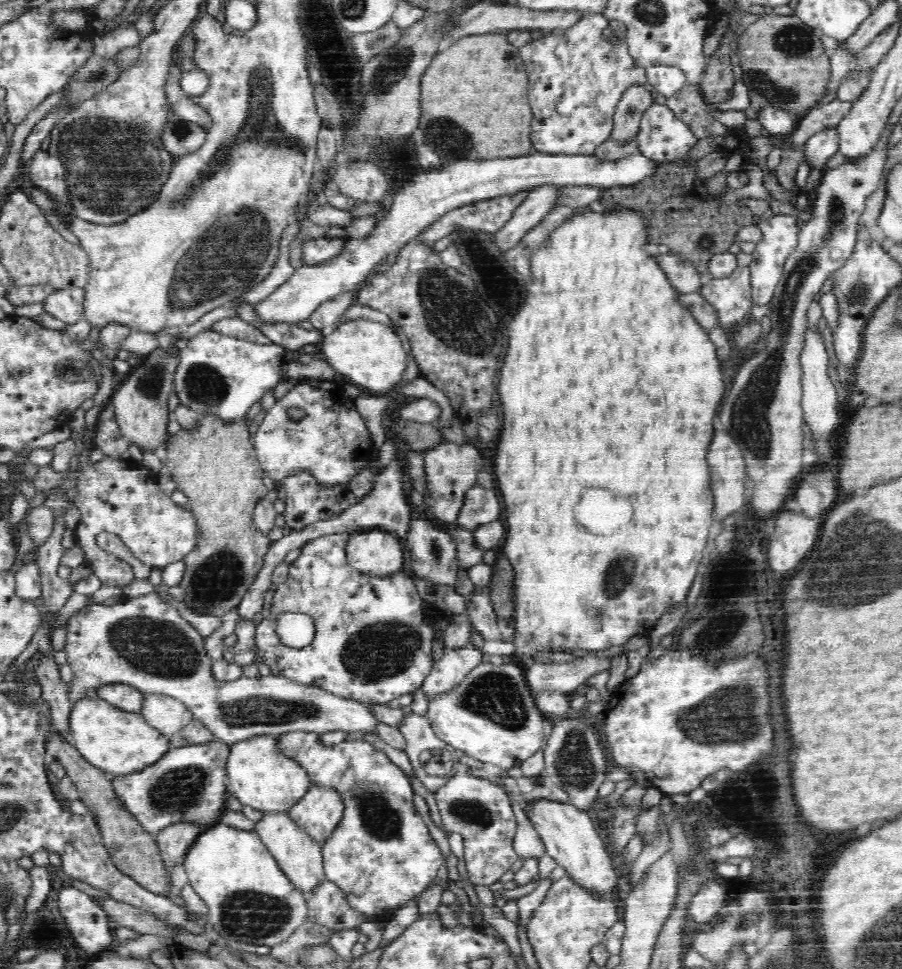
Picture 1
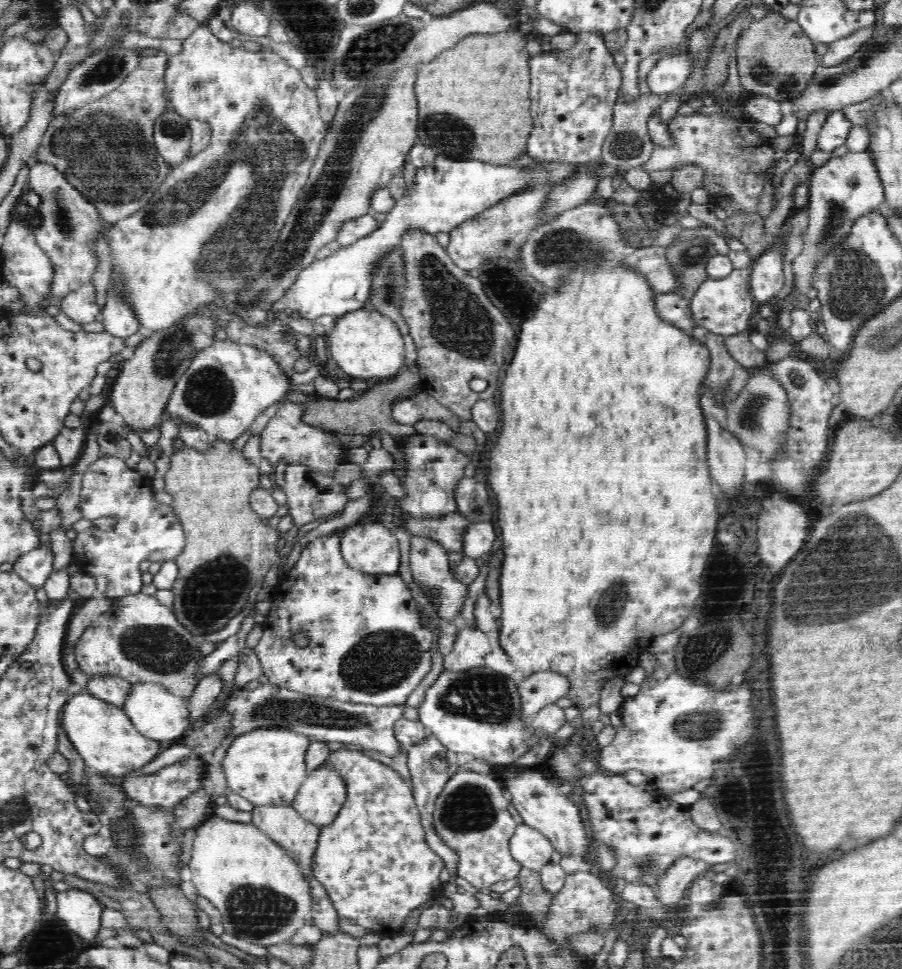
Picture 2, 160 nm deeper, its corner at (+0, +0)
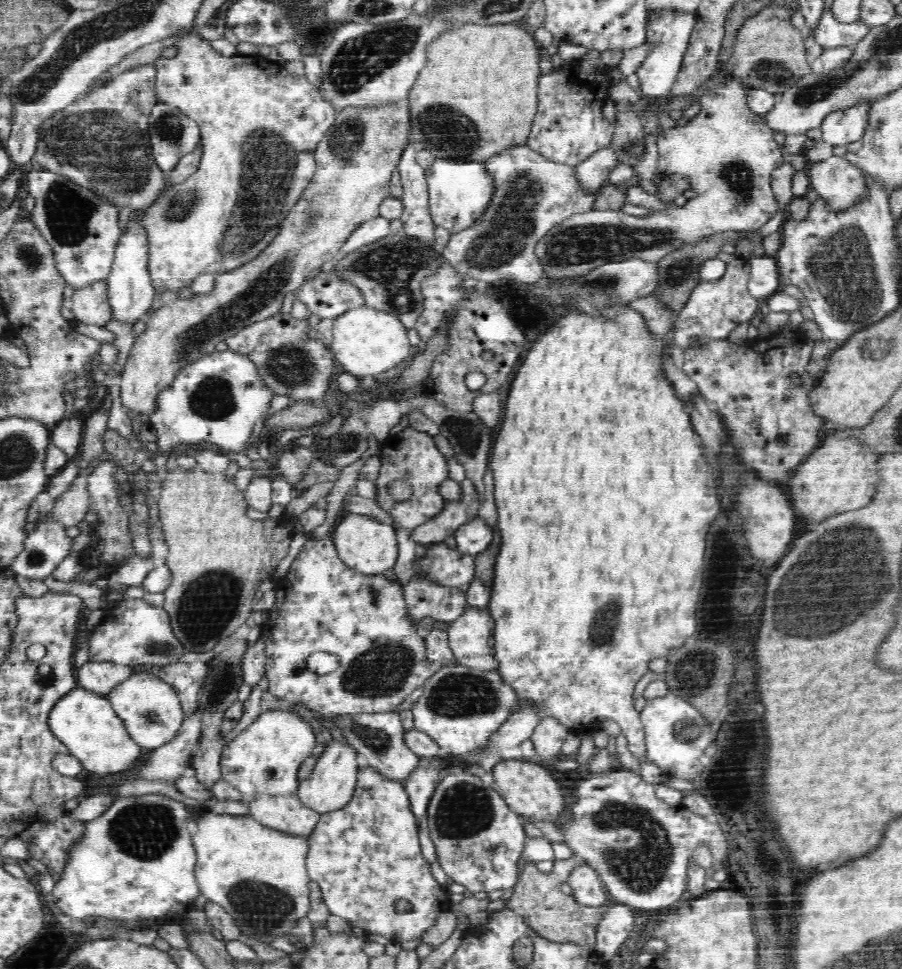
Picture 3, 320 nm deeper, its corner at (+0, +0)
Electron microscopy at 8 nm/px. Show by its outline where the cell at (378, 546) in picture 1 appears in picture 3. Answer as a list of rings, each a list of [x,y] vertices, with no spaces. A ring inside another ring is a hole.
[[[359,514],[340,515],[332,529],[333,543],[342,562],[360,574],[378,575],[393,569],[398,560],[399,548],[395,528],[384,522]]]

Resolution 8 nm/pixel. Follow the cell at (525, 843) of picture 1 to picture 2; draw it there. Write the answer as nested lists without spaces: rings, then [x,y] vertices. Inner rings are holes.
[[[519,825],[510,840],[510,850],[524,868],[538,871],[550,863],[554,847],[538,830],[527,825]]]

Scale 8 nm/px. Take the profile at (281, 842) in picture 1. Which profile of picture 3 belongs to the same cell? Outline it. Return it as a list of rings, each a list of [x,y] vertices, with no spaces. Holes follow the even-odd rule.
[[[297,793],[282,797],[261,796],[248,802],[249,815],[263,826],[308,839],[317,828],[320,813],[304,807]]]

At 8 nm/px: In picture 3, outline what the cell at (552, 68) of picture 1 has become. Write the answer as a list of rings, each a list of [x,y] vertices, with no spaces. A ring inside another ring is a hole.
[[[590,48],[580,60],[563,62],[562,68],[552,72],[550,76],[539,76],[537,113],[533,118],[531,131],[527,140],[530,149],[542,154],[554,162],[563,165],[576,166],[579,162],[585,161],[597,150],[604,149],[611,144],[614,136],[614,125],[604,115],[603,108],[607,104],[608,74],[600,72],[600,50]]]

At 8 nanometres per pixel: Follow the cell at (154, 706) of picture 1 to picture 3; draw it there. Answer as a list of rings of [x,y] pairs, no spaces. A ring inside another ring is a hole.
[[[148,673],[133,674],[106,697],[118,718],[125,722],[125,729],[133,737],[134,742],[148,750],[168,744],[176,736],[185,719],[180,697],[172,685]]]

